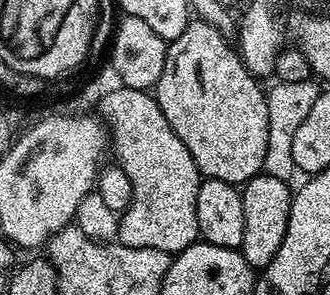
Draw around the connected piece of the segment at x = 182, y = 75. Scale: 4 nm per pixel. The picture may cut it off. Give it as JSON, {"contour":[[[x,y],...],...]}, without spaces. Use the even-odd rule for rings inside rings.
{"contour":[[[197,18],[191,19],[190,24],[184,30],[184,34],[180,34],[180,38],[169,41],[166,57],[164,58],[164,71],[160,73],[156,85],[156,99],[160,110],[164,110],[164,118],[168,118],[168,126],[172,126],[172,130],[176,130],[176,138],[180,138],[180,142],[184,142],[184,146],[188,146],[188,154],[192,154],[192,162],[196,162],[199,172],[205,179],[219,180],[220,182],[241,186],[247,184],[253,176],[257,176],[263,171],[262,163],[268,150],[268,102],[266,101],[264,88],[261,88],[258,84],[261,83],[244,66],[237,47],[220,30],[216,30],[214,26],[209,25],[206,21]]]}

